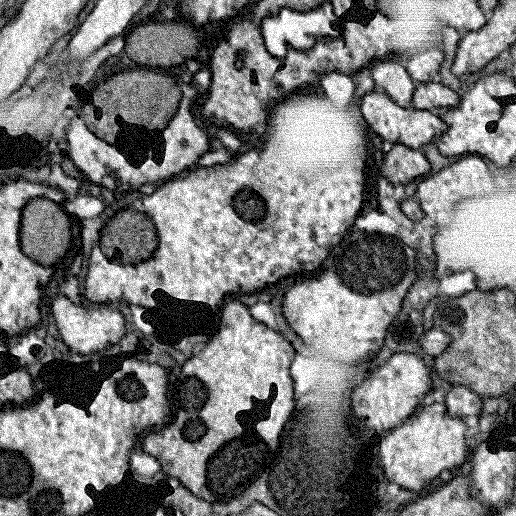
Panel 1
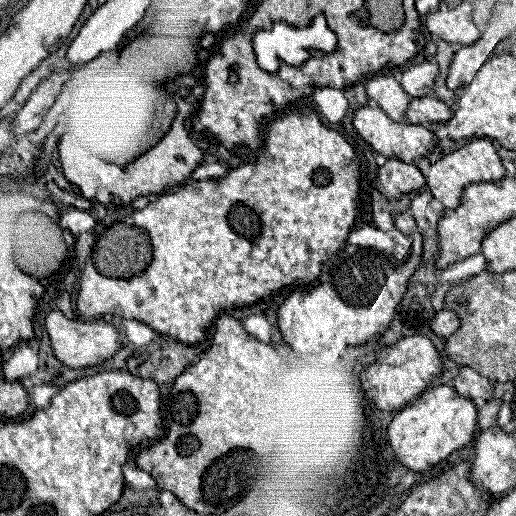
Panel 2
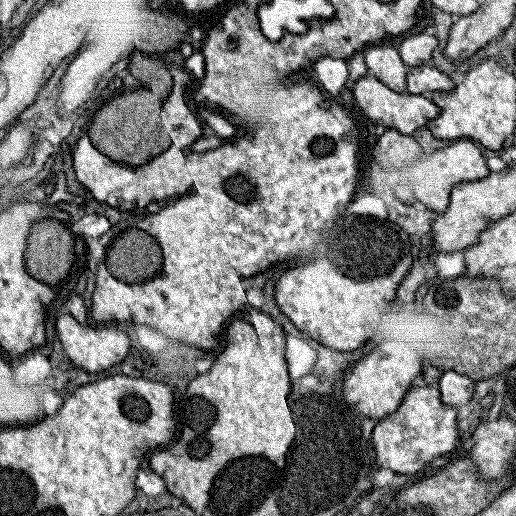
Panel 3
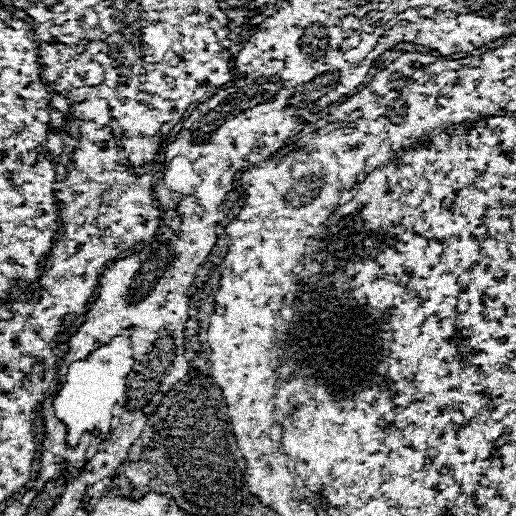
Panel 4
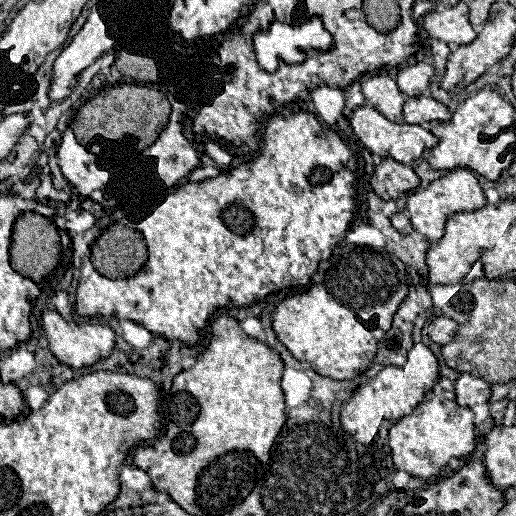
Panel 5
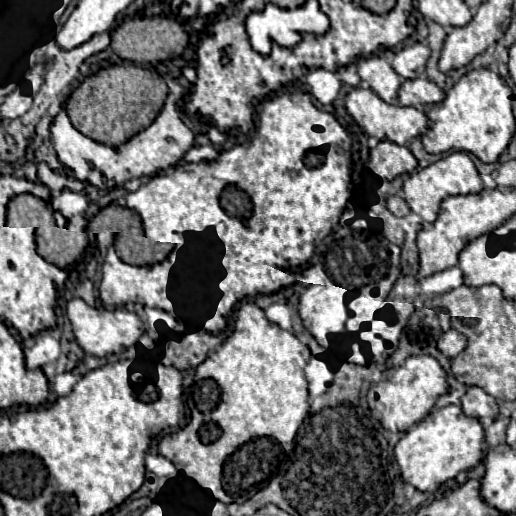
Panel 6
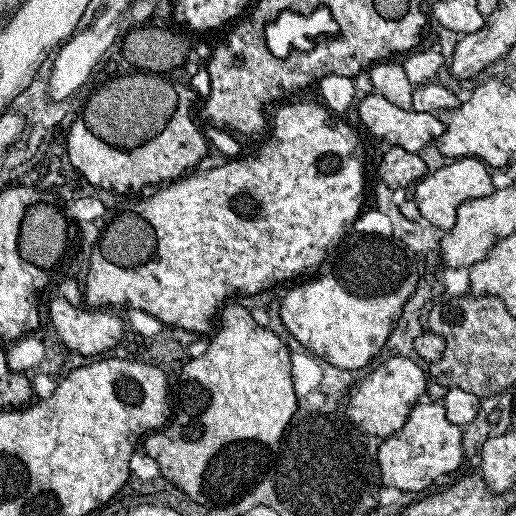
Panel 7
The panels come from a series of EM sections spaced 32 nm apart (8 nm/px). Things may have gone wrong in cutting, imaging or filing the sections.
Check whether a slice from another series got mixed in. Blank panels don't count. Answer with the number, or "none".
4

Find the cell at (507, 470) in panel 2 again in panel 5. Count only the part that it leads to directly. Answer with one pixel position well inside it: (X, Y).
(507, 449)

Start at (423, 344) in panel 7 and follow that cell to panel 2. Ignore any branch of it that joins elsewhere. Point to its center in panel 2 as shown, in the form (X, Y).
(446, 322)

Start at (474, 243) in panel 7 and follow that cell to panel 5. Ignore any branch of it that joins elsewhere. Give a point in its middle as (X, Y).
(468, 235)

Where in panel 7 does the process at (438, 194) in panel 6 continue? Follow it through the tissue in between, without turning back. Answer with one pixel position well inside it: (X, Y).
(440, 194)

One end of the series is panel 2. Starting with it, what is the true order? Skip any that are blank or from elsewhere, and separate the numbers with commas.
2, 6, 1, 5, 3, 7

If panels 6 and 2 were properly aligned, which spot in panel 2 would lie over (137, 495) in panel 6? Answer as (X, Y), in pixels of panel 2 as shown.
(115, 508)

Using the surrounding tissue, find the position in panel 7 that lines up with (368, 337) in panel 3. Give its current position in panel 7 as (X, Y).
(374, 354)

